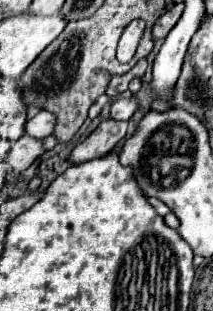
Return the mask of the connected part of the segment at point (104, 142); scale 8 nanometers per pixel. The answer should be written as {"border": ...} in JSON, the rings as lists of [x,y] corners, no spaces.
{"border":[[[104,120],[84,142],[76,144],[76,148],[68,156],[68,162],[80,164],[98,156],[106,156],[126,136],[126,126],[126,122]]]}

